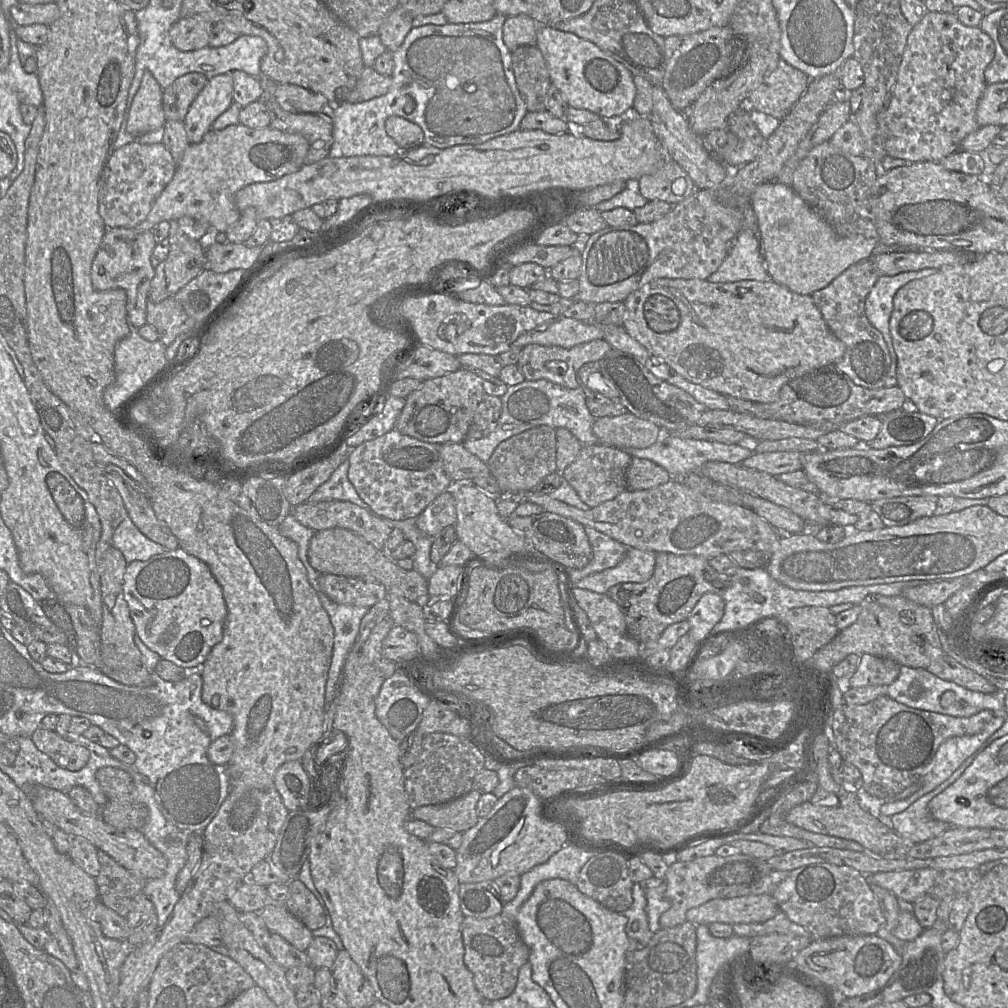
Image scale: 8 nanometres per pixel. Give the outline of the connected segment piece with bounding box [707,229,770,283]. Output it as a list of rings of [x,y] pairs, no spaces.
[[[742,229],[734,239],[725,260],[718,270],[707,278],[707,281],[726,283],[769,279],[758,234],[749,229]]]

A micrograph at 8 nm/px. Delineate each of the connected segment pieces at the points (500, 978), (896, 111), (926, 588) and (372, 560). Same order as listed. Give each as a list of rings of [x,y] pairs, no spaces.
[[[501,914],[491,918],[464,916],[462,922],[464,963],[472,972],[475,987],[489,1000],[508,997],[515,989],[520,967],[528,961],[529,948],[521,939],[516,923]]]
[[[928,11],[908,35],[890,103],[877,114],[887,154],[908,162],[939,162],[959,150],[962,140],[980,127],[976,110],[987,86],[984,71],[994,55],[995,44],[980,27],[964,25],[955,11]]]
[[[966,575],[947,580],[926,581],[922,585],[905,589],[902,596],[916,604],[932,608],[944,604],[949,597],[966,585]]]
[[[331,528],[318,531],[310,540],[308,560],[311,566],[320,573],[361,578],[376,581],[384,585],[388,592],[394,592],[407,600],[422,603],[428,595],[428,580],[411,569],[400,568],[385,550],[377,550],[354,532],[344,528]]]

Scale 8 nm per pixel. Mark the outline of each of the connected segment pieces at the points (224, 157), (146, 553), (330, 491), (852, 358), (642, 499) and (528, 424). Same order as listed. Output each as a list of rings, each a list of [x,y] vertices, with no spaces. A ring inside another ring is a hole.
[[[242,124],[230,125],[222,130],[210,129],[201,142],[189,144],[177,163],[174,175],[152,204],[145,220],[135,230],[152,230],[162,221],[177,220],[183,216],[207,223],[213,232],[225,233],[240,217],[234,203],[235,194],[242,188],[261,182],[270,182],[298,171],[304,165],[309,142],[300,134],[286,133],[271,127],[248,128]]]
[[[127,516],[112,535],[112,546],[120,550],[127,562],[146,561],[167,549],[145,536]]]
[[[345,460],[324,484],[319,486],[308,498],[308,502],[347,501],[367,511],[369,506],[361,499],[358,492],[348,479],[349,460]]]
[[[870,257],[851,265],[828,286],[811,295],[830,331],[846,346],[843,357],[835,364],[837,369],[856,385],[869,389],[884,387],[891,363],[883,335],[865,314],[865,300],[880,276]]]
[[[671,478],[664,484],[646,490],[625,490],[614,499],[588,511],[534,490],[518,493],[523,493],[528,502],[541,506],[545,512],[594,528],[626,546],[654,553],[696,555],[706,559],[742,550],[772,553],[781,537],[778,530],[751,509],[714,501],[688,487],[681,479]]]
[[[525,380],[514,386],[509,386],[501,397],[502,413],[496,429],[481,439],[463,441],[464,448],[487,464],[497,446],[508,438],[540,425],[547,425],[554,429],[568,429],[582,445],[597,444],[598,439],[593,433],[595,418],[591,415],[586,395],[579,386],[568,389],[548,380]]]

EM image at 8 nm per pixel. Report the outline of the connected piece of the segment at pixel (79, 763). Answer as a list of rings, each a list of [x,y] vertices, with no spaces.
[[[38,727],[31,739],[40,751],[51,757],[60,767],[77,771],[88,763],[90,753],[84,746],[66,740],[55,731]]]

